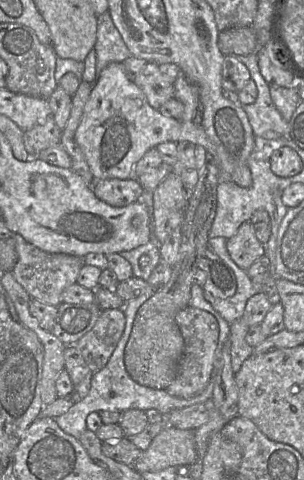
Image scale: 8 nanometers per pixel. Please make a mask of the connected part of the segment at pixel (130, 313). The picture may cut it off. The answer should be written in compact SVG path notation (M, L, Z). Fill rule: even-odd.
M161 260L160 263L156 266L156 268L152 271L150 277L147 280L147 282L151 286L148 287L145 294L140 295L137 298L131 299L125 303L125 306L123 307L123 312L125 314L125 319L126 319L125 328L108 363L101 370L94 372L91 378L91 386L88 394L81 401L74 404L66 413L54 418L56 423L64 432L74 436L76 439L79 440L81 434L87 429L86 418L91 412L100 412L100 411L124 412L129 409L140 409L146 411L148 409L153 408L158 410L162 414L169 414L171 411L175 409L182 409L195 404L205 403L209 399L213 404L212 395L213 395L214 384L216 381L217 373L222 365L223 347L226 342L229 342L230 324L224 318L222 318L222 316L215 309L213 309L212 305L204 297L203 287L196 283L193 283L191 286L191 299L189 305L209 312L216 318L219 324L219 338L214 355L213 370L212 370L210 381L207 384L206 388L196 396L190 398L178 398L171 396L165 389L154 389L151 387L142 386L138 384L130 377L130 375L128 374L125 368L124 351L132 331L133 322L136 313L140 308L140 306L155 293L157 288L163 286L169 281L171 275L172 275L172 266L168 265L167 263Z

